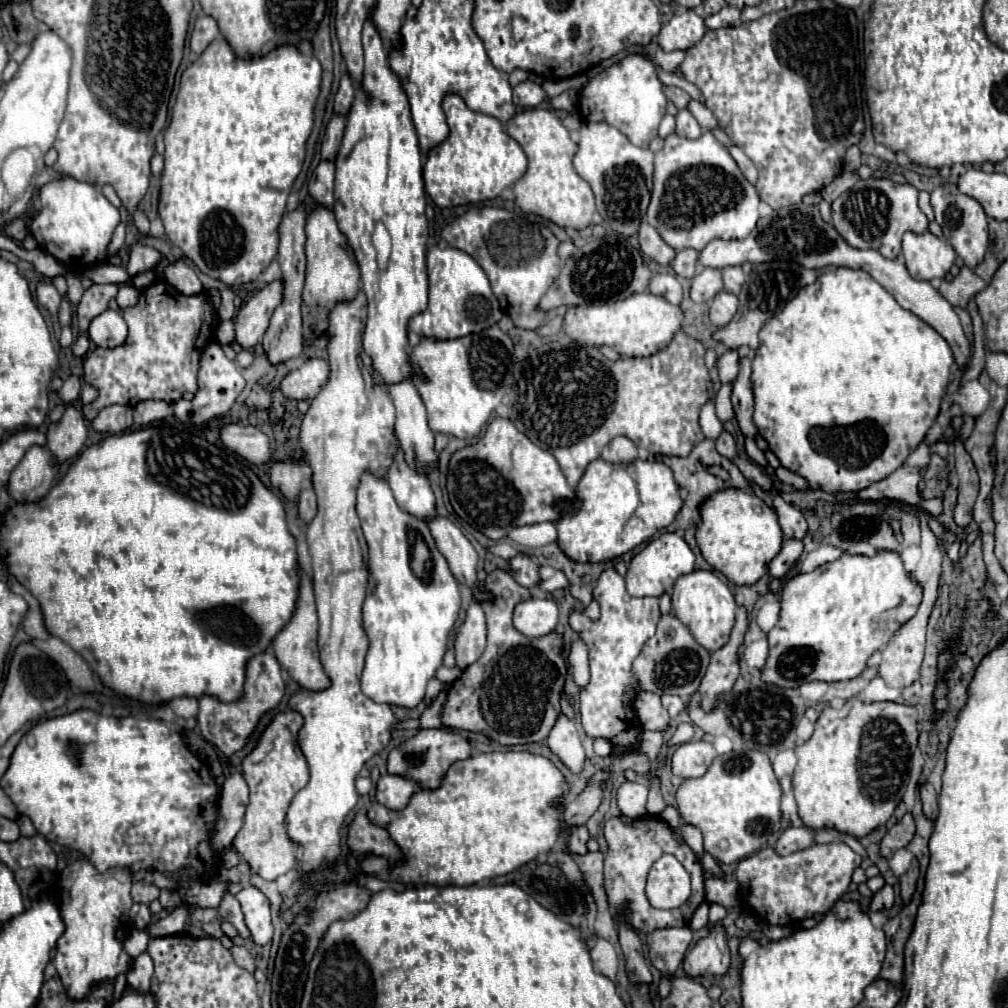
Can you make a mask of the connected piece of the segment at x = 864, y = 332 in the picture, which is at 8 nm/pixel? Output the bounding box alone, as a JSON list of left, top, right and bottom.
[752,268,954,492]

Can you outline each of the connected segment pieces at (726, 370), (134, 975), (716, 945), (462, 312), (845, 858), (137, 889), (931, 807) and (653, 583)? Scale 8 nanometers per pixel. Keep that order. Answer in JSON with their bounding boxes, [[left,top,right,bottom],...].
[[716,350,738,384],[126,954,152,992],[684,926,730,978],[410,246,502,340],[736,842,862,926],[132,880,160,904],[920,782,938,820],[626,532,694,596]]

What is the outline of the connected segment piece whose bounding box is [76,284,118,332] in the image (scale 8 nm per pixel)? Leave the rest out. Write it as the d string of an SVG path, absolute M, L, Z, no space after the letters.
M92 284L84 290L84 296L76 308L78 314L78 328L80 332L88 330L88 324L98 312L104 312L110 304L110 300L116 296L118 286L116 284Z

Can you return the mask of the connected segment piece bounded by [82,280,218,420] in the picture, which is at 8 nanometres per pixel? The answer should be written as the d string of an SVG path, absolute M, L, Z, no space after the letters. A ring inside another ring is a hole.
M156 280L142 288L140 294L138 304L122 310L128 324L126 342L110 350L94 348L84 358L82 380L98 390L98 398L84 406L84 416L88 420L94 420L96 414L110 404L136 406L144 400L164 400L174 404L184 392L198 392L196 376L202 352L216 340L218 316L214 306L204 292L182 296L164 280ZM214 322L216 328L212 328Z

